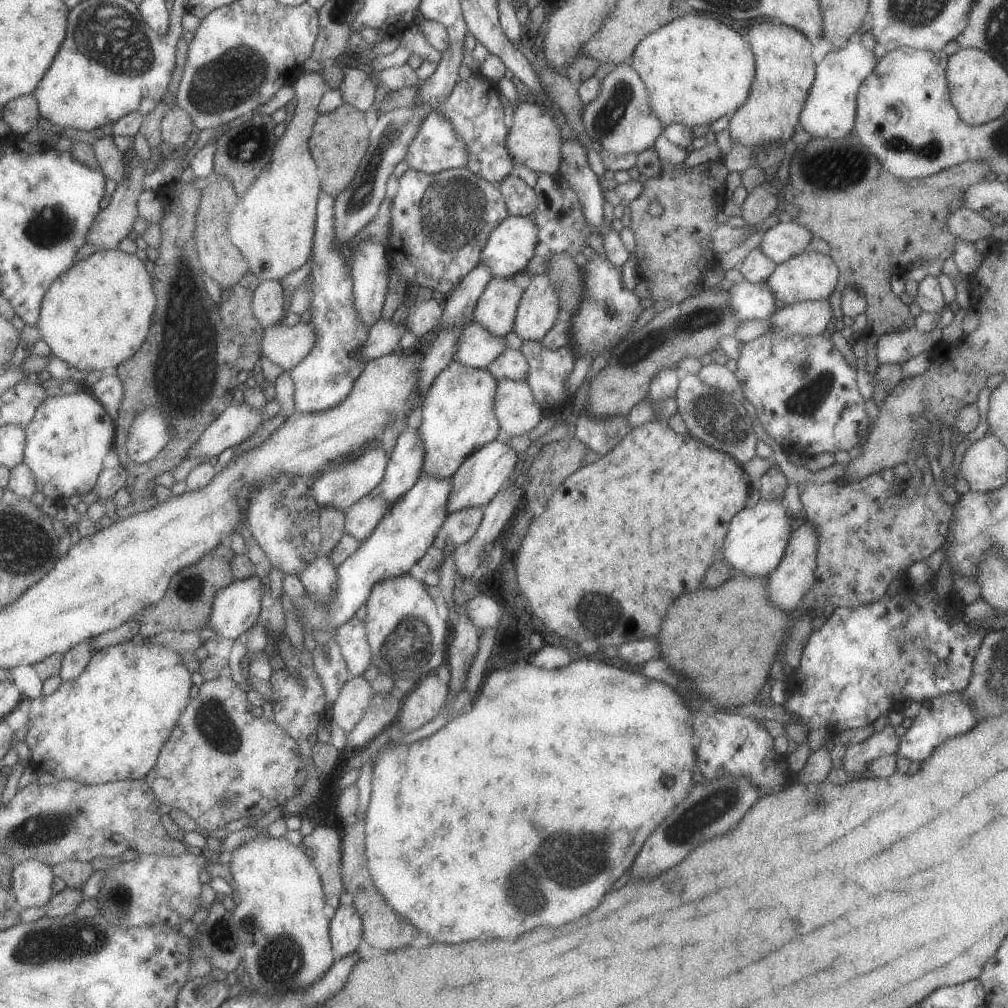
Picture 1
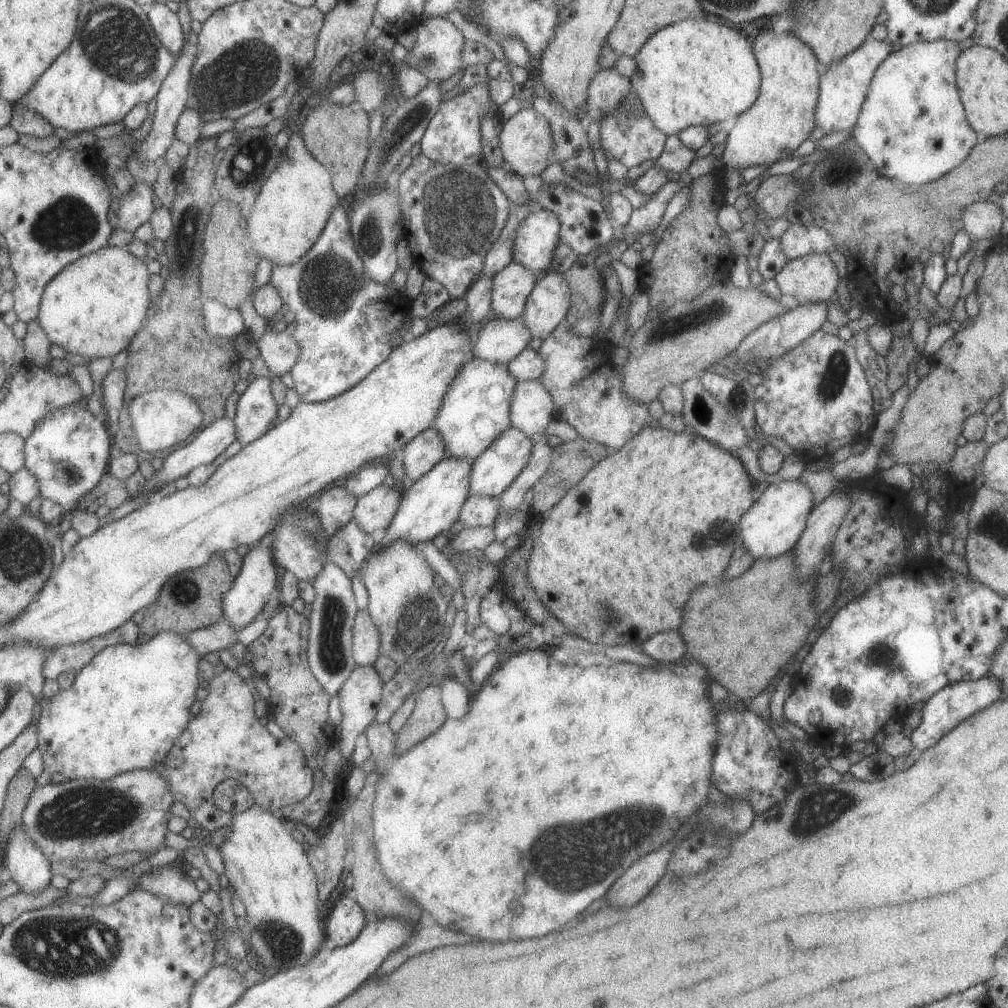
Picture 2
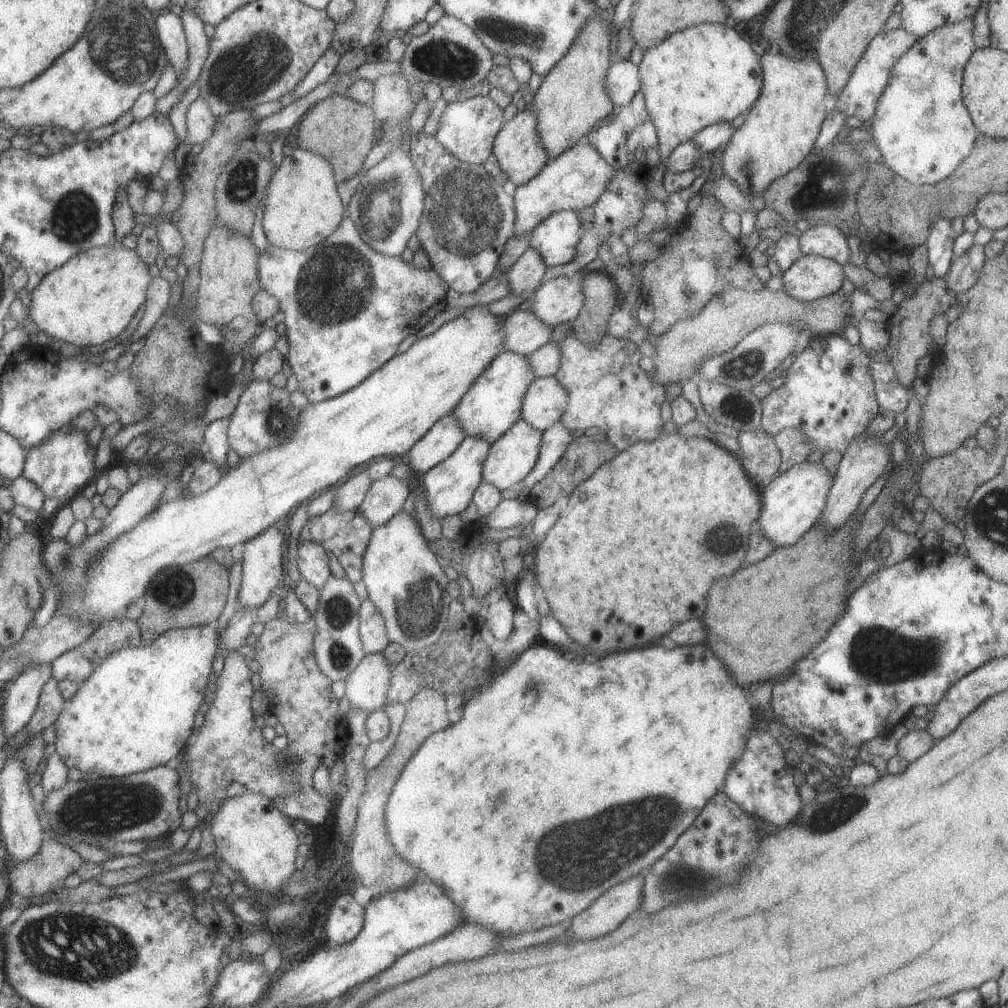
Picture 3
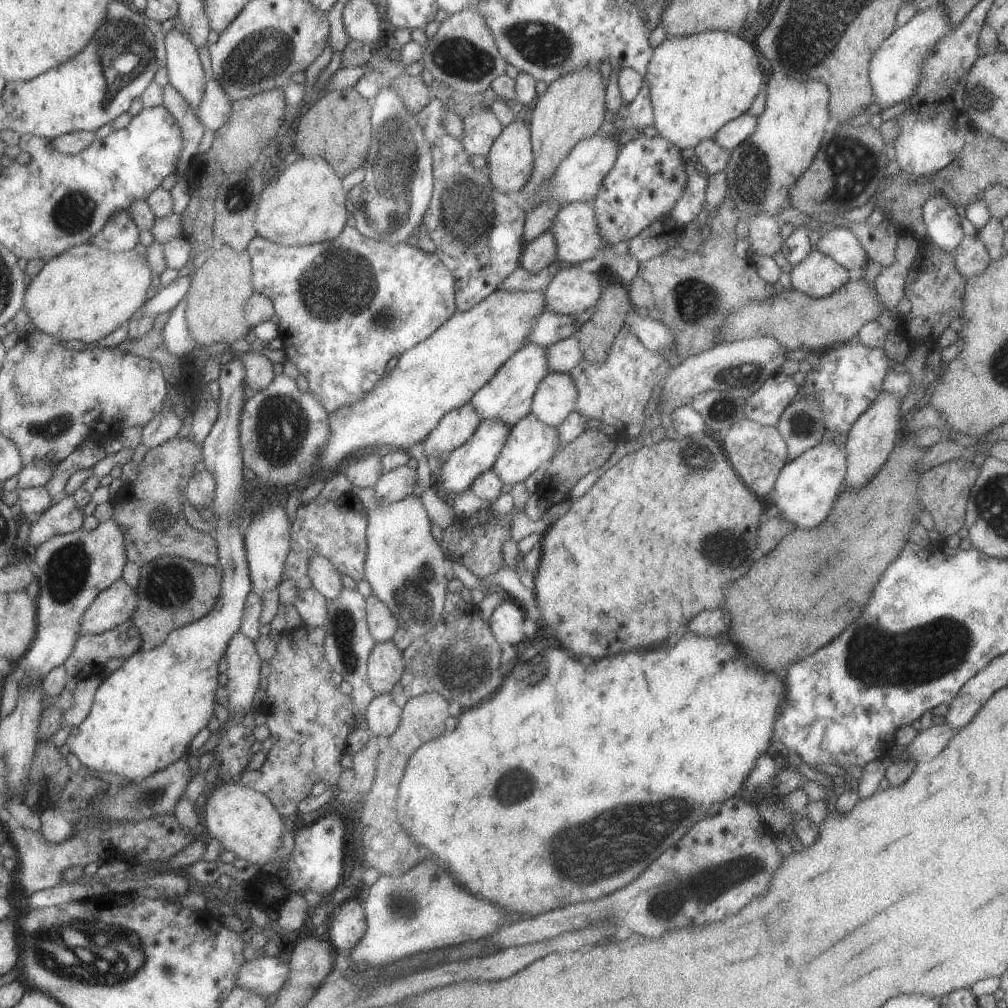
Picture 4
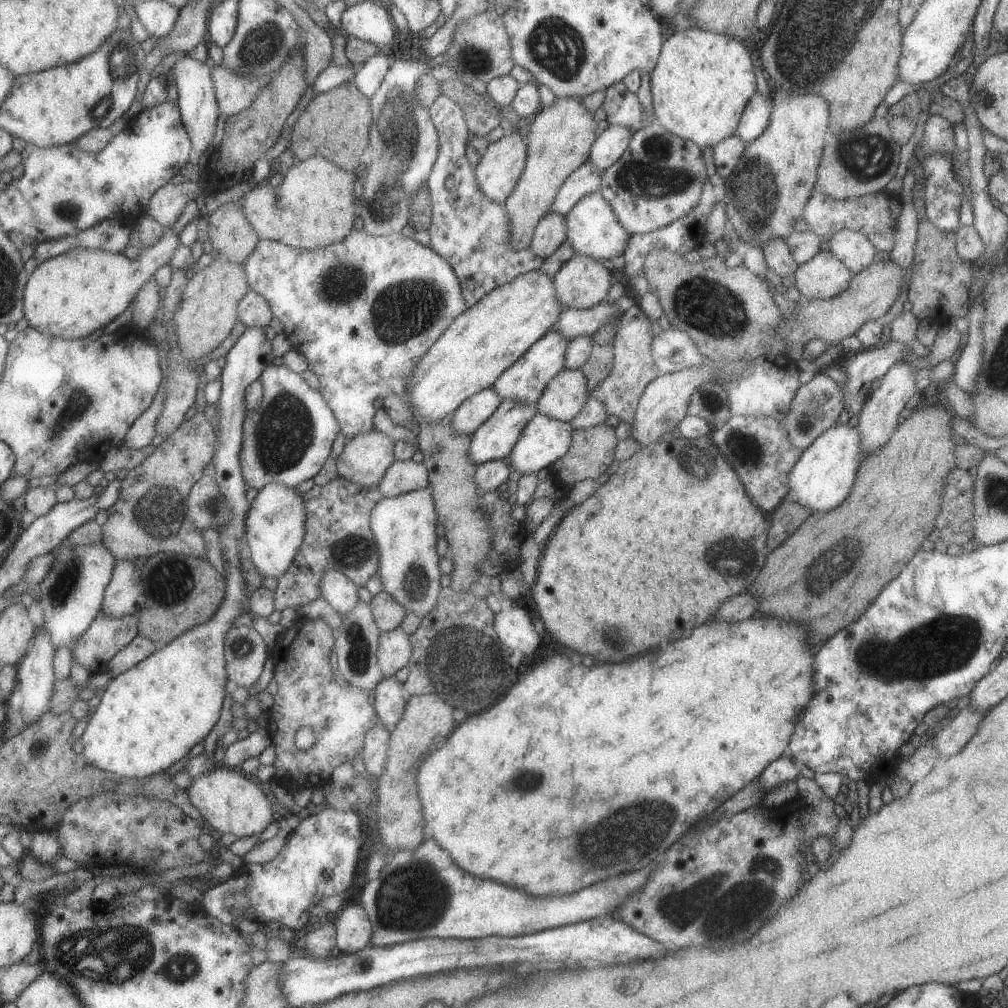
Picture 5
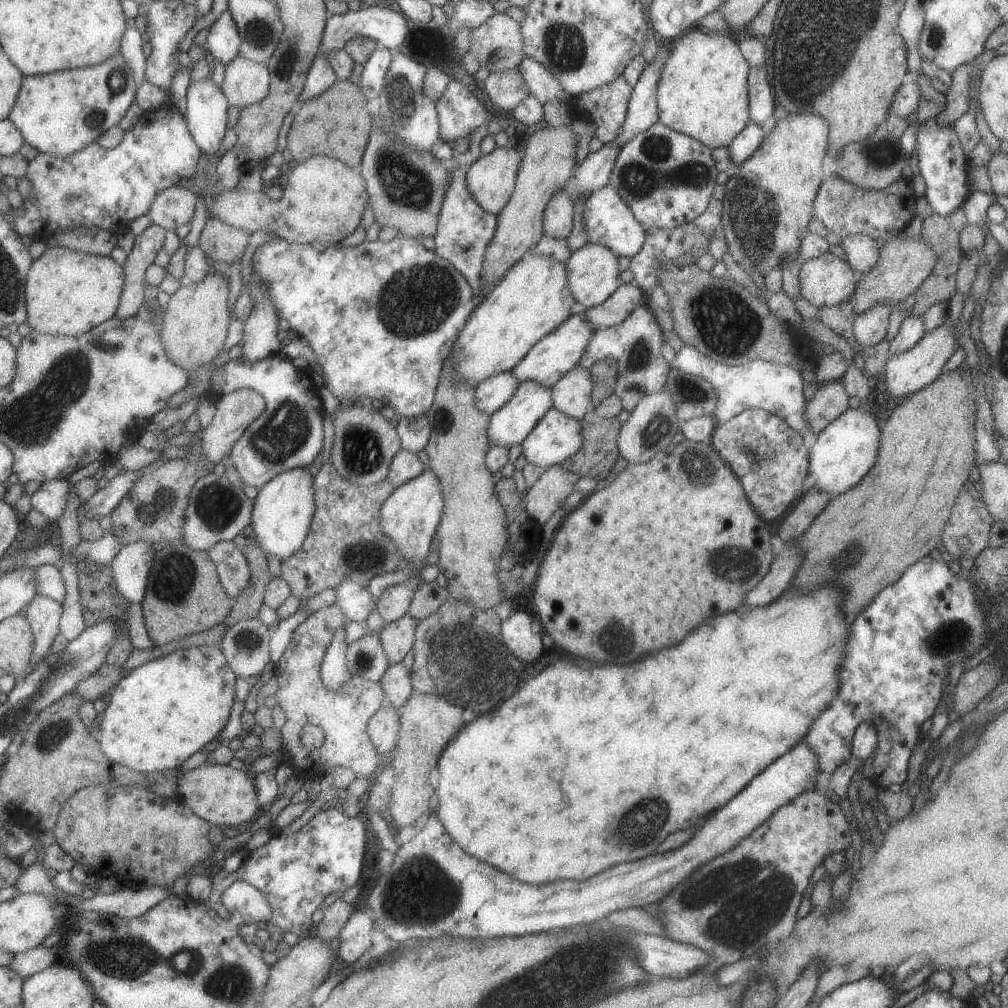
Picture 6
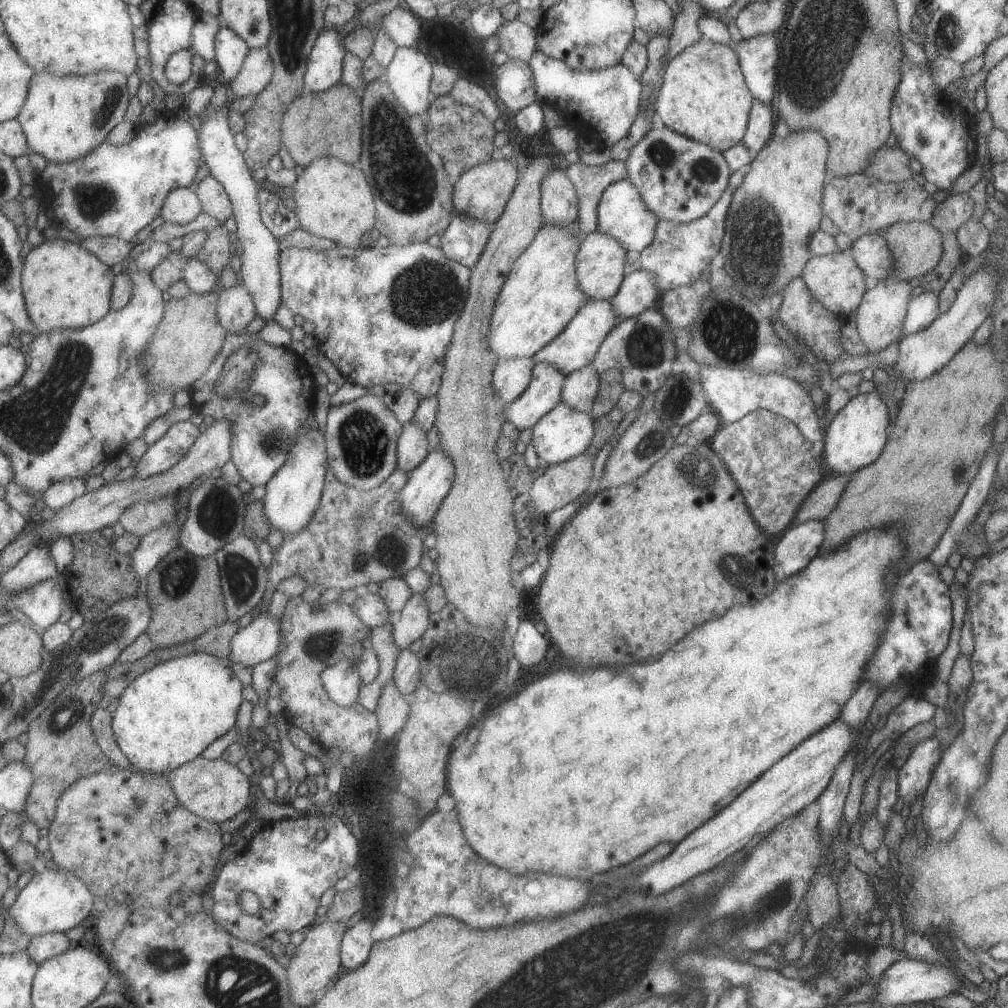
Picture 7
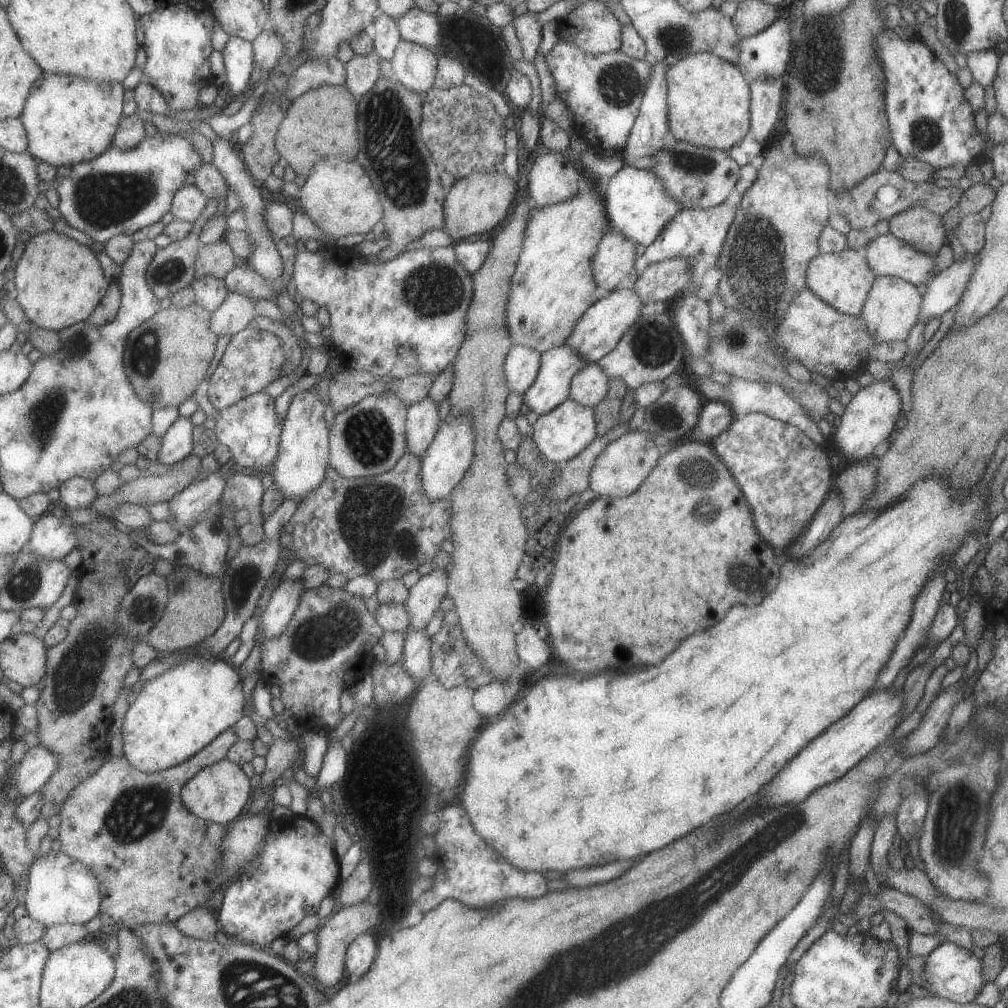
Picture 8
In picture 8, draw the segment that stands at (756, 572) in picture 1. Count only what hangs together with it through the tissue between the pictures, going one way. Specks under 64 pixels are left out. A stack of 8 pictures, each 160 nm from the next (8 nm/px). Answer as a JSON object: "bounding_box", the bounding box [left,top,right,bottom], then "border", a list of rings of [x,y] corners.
{"bounding_box":[833,379,901,460],"border":[[[889,379],[874,380],[873,383],[858,389],[844,407],[839,425],[833,434],[838,451],[848,460],[872,459],[873,448],[889,436],[901,412],[898,390]]]}

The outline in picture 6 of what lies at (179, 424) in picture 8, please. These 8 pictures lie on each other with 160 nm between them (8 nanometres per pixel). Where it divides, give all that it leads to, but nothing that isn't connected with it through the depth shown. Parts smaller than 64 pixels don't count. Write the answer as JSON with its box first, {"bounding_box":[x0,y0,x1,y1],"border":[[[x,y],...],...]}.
{"bounding_box":[81,469,143,519],"border":[[[141,469],[117,475],[105,488],[99,490],[91,500],[83,502],[81,511],[86,512],[85,518],[100,519],[107,514],[111,515],[112,510],[121,504],[127,493],[135,488],[136,482],[141,478],[143,471]]]}

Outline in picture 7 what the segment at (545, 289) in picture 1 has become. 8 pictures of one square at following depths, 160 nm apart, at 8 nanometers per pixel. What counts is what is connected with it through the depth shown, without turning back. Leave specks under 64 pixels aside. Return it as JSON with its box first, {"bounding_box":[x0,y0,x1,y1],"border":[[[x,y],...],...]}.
{"bounding_box":[575,231,628,300],"border":[[[599,231],[586,234],[575,254],[575,270],[579,288],[593,300],[605,300],[615,296],[623,276],[623,264],[628,256],[624,246],[609,235]]]}

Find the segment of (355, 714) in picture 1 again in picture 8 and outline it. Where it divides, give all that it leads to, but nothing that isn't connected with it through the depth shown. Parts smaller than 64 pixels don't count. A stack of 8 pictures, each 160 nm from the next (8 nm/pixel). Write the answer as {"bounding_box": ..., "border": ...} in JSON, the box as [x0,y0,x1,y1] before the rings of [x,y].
{"bounding_box":[404,568,448,629],"border":[[[433,568],[408,590],[404,605],[408,608],[410,628],[422,629],[439,609],[441,599],[447,595],[448,576],[445,569]]]}

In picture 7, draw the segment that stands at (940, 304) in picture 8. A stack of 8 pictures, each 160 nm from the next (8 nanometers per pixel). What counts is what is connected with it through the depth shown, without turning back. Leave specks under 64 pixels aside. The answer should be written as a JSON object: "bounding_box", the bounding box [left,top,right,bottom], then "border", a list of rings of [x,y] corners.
{"bounding_box":[902,290,940,336],"border":[[[924,290],[918,296],[911,297],[902,324],[902,336],[927,328],[938,317],[940,312],[937,309],[937,293]]]}

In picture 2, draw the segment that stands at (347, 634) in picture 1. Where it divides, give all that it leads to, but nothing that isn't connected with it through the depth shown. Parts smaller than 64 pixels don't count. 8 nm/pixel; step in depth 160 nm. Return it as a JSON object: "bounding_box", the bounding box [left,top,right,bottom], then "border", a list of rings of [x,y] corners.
{"bounding_box":[352,609,380,665],"border":[[[368,609],[356,612],[352,628],[352,655],[357,665],[372,665],[380,655],[379,633]]]}

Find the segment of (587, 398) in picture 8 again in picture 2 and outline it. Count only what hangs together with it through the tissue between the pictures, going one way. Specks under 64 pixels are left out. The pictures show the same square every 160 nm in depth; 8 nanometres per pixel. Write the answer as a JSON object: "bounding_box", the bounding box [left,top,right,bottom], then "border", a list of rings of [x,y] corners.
{"bounding_box":[510,379,555,437],"border":[[[539,379],[517,381],[510,400],[510,424],[528,437],[543,432],[555,417],[553,399]]]}

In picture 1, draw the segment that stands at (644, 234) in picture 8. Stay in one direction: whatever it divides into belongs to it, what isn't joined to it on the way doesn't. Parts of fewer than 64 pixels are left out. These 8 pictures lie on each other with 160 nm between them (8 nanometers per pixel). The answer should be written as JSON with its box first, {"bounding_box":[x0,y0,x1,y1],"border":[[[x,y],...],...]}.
{"bounding_box":[480,215,538,277],"border":[[[507,215],[490,233],[481,249],[480,260],[492,272],[493,277],[513,277],[526,270],[528,262],[534,257],[533,248],[538,242],[538,228],[531,216],[514,217]]]}

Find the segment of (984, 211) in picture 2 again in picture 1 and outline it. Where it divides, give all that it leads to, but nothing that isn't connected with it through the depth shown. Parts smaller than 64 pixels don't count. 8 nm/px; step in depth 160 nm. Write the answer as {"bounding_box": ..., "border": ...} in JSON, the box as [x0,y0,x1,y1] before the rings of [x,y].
{"bounding_box":[946,206,994,244],"border":[[[963,206],[955,210],[955,212],[952,212],[947,217],[946,223],[949,232],[951,232],[951,234],[954,234],[961,240],[972,242],[974,244],[979,240],[988,243],[994,240],[992,236],[992,228],[994,227],[994,225],[992,224],[992,222],[989,222],[989,220],[987,220],[982,214],[975,212],[969,207]]]}

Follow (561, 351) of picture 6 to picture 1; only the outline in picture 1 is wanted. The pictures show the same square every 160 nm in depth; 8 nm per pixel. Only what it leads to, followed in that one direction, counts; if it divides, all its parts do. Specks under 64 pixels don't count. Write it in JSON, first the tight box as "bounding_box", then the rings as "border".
{"bounding_box":[417,360,500,477],"border":[[[455,360],[433,379],[417,410],[421,417],[417,430],[424,448],[422,474],[451,477],[470,454],[496,438],[500,429],[493,412],[496,382],[487,369],[471,368]]]}

